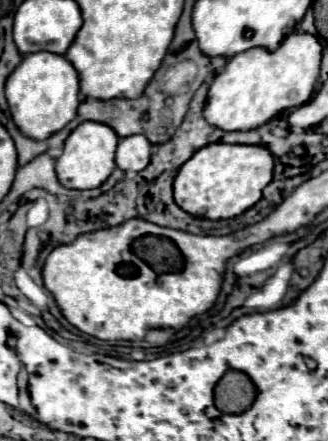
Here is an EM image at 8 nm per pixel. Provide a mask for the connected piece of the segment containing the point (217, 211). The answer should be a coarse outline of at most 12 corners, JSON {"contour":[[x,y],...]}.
{"contour":[[209,144],[177,172],[179,208],[227,220],[273,178],[265,146]]}

